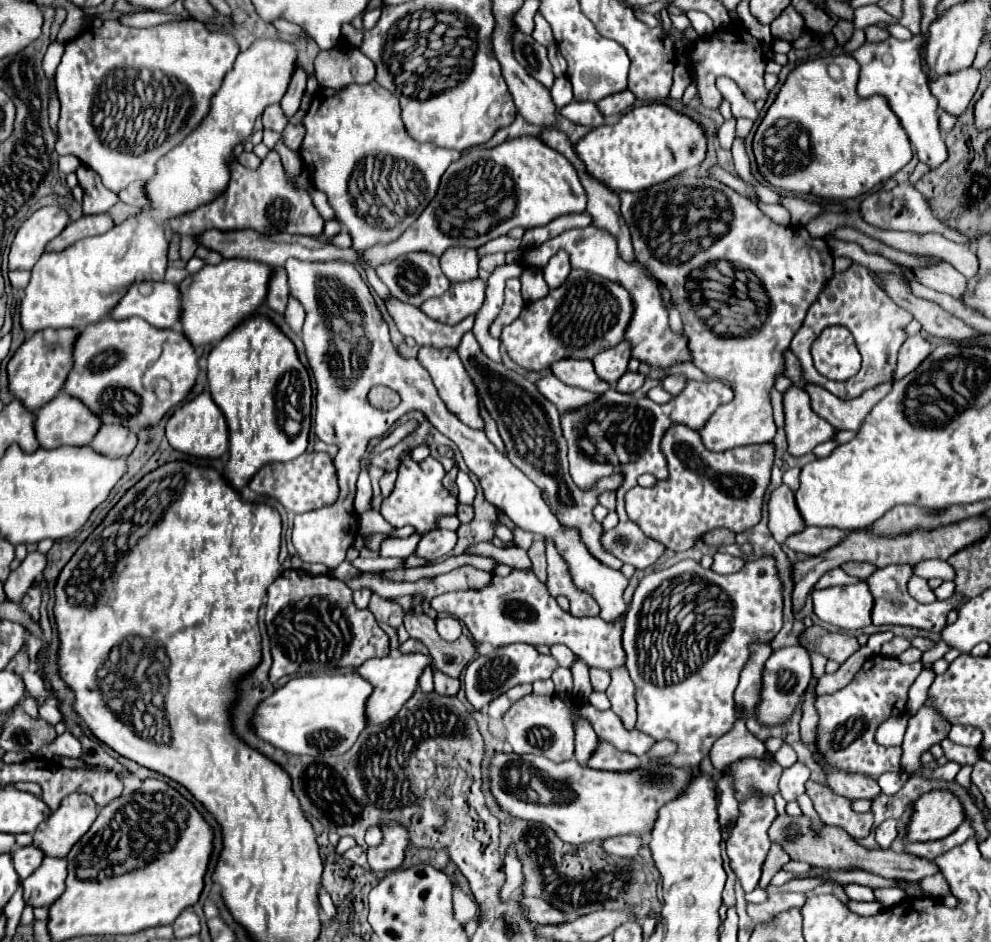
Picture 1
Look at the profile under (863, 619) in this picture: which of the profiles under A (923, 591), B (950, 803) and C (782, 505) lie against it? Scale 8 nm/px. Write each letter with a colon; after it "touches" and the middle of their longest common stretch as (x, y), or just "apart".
A: apart
B: apart
C: apart

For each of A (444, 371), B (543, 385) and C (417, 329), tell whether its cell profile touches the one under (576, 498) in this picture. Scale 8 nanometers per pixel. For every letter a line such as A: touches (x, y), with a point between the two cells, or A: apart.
A: touches (468, 375)
B: touches (546, 398)
C: touches (462, 338)

